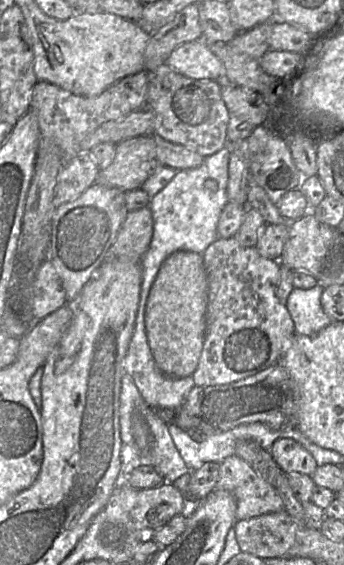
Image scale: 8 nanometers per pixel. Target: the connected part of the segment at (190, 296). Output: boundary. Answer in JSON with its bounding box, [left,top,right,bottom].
[145,250,208,378]

